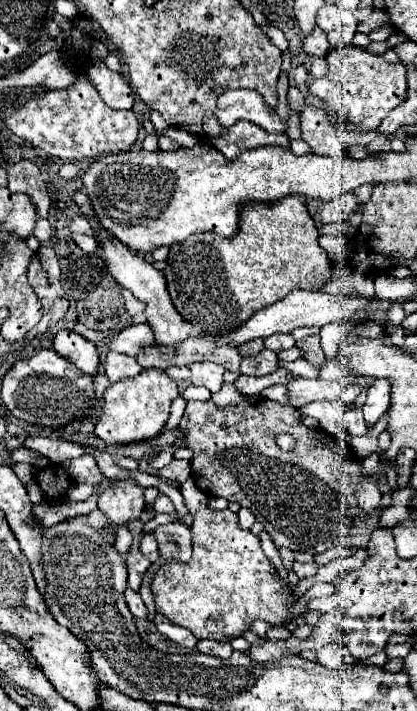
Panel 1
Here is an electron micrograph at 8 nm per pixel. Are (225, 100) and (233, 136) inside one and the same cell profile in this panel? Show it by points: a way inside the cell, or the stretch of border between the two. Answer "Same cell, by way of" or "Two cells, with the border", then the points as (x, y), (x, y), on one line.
Two cells, with the border (224, 129), (231, 127), (236, 121), (244, 120), (263, 127), (268, 133), (287, 135)

